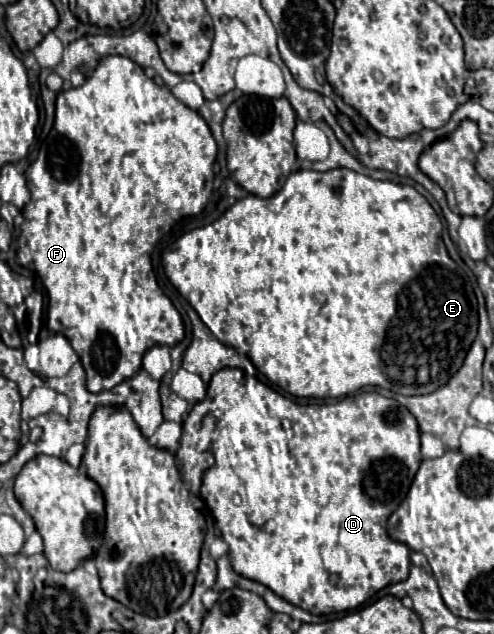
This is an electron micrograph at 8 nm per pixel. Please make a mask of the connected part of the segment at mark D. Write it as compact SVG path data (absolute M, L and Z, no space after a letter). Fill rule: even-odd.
M222 368L212 376L206 398L192 406L188 418L182 424L182 440L176 452L176 464L186 484L190 484L190 480L196 478L192 476L194 468L200 468L202 472L200 498L208 504L224 542L230 546L232 568L240 576L268 586L274 594L278 594L290 604L304 608L310 614L334 614L354 610L384 586L406 580L410 572L410 548L402 542L390 540L390 536L386 534L386 520L404 500L420 462L422 456L420 456L418 424L414 416L396 400L384 398L378 392L356 392L352 396L338 400L336 404L296 404L278 394L276 390L272 390L270 386L264 386L254 376L248 376L246 372L242 376L240 368Z

